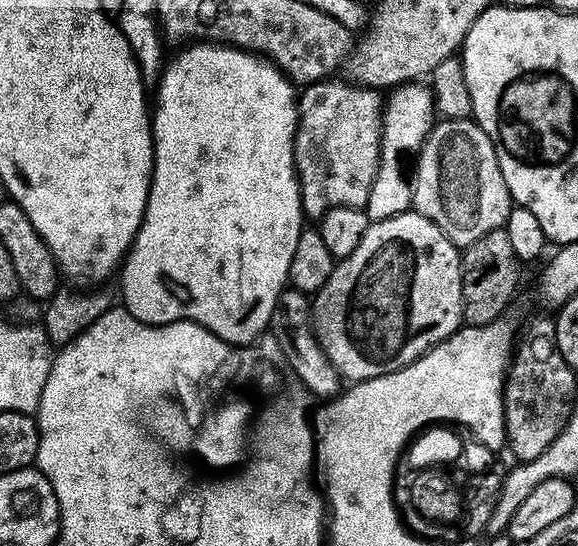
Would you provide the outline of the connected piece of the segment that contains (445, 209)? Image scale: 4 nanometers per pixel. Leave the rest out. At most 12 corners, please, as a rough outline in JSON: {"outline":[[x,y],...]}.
{"outline":[[475,119],[433,123],[412,208],[463,250],[514,201]]}

